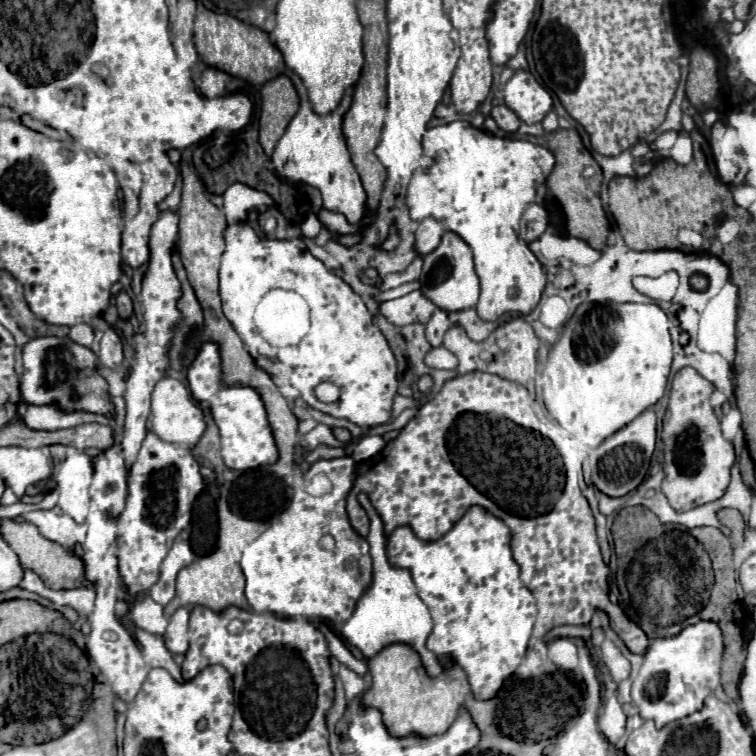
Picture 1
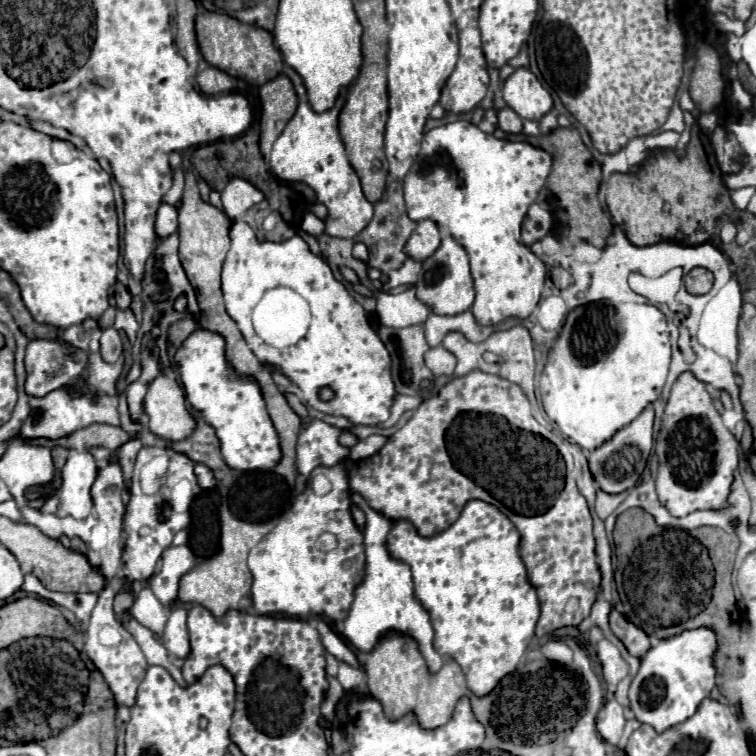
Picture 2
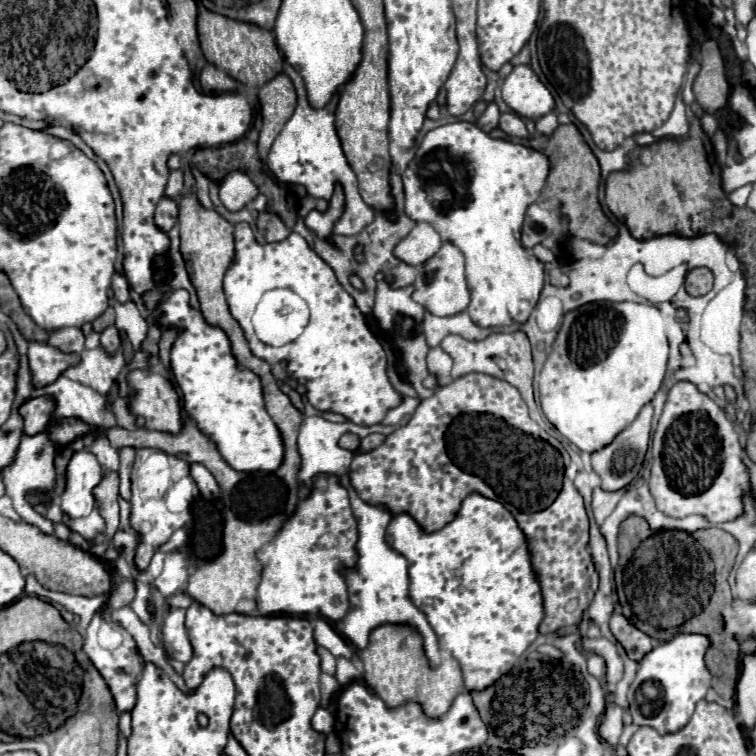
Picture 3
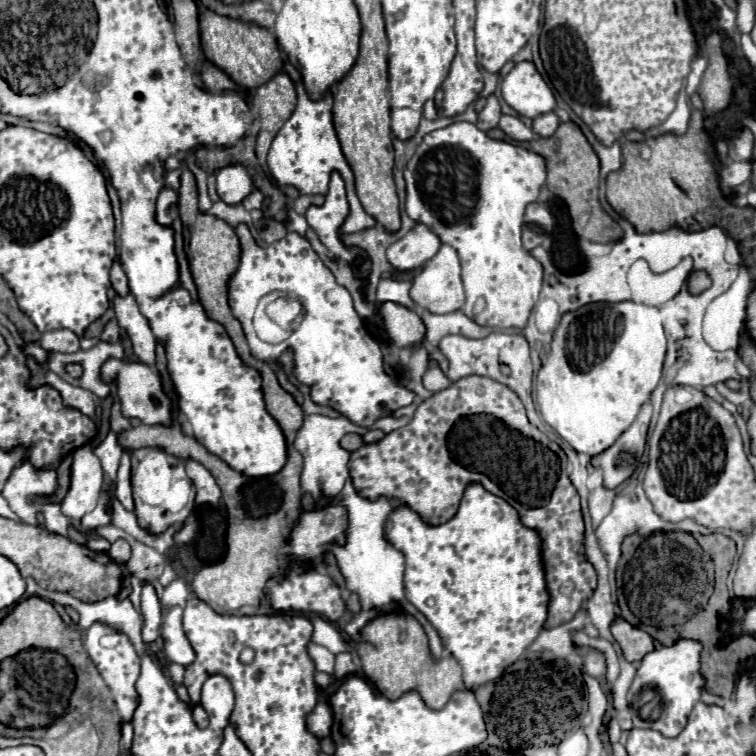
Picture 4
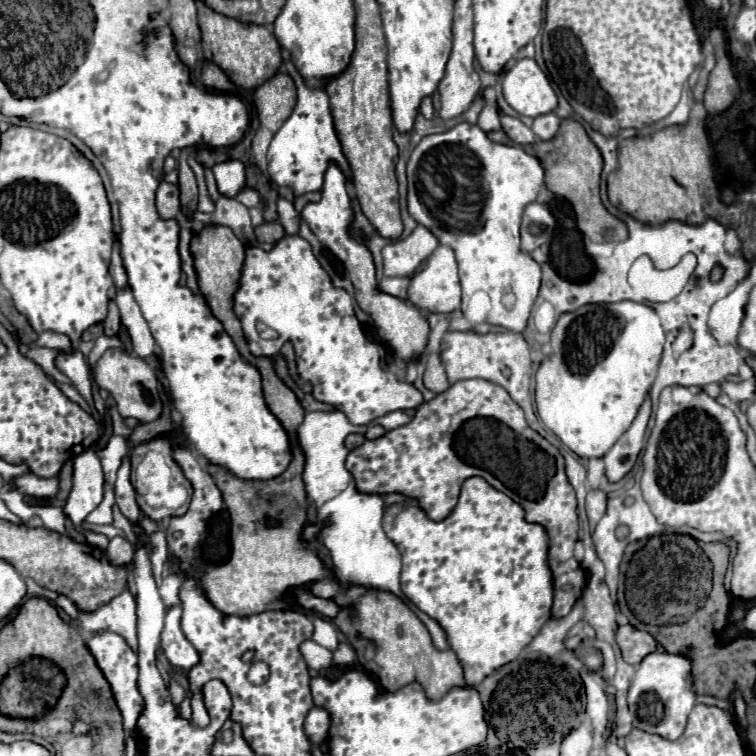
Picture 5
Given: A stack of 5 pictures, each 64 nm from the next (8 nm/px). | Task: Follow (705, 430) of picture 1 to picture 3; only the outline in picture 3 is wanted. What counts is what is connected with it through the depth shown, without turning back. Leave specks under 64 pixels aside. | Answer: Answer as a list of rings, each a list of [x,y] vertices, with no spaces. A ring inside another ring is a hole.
[[[674,384],[668,392],[664,412],[652,436],[654,462],[648,478],[648,488],[656,502],[656,508],[670,518],[686,518],[690,514],[698,514],[704,516],[710,524],[724,524],[736,520],[744,514],[742,496],[750,492],[750,474],[742,462],[742,454],[744,450],[740,446],[738,432],[726,418],[726,412],[706,394],[698,392],[694,384]]]

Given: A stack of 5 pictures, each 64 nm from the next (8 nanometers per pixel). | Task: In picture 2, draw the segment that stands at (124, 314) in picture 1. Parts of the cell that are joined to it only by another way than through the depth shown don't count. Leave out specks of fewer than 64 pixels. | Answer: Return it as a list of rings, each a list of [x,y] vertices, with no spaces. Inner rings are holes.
[[[116,282],[114,300],[116,300],[116,306],[118,306],[118,308],[122,308],[122,310],[130,306],[130,294],[128,294],[128,288],[126,288],[122,282]]]

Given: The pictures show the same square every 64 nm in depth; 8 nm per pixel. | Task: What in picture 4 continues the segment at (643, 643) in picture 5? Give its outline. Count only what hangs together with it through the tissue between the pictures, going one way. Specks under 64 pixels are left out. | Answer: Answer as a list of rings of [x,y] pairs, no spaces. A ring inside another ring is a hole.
[[[624,620],[624,628],[620,626],[618,632],[622,632],[622,634],[620,634],[620,638],[616,636],[616,642],[624,650],[624,658],[628,662],[640,662],[648,652],[652,652],[656,648],[654,640],[646,632],[630,626],[626,620]]]

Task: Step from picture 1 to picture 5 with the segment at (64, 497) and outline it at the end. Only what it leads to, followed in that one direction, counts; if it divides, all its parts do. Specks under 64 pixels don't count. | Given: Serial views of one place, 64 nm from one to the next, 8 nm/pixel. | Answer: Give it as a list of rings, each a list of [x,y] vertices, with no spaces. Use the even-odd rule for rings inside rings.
[[[94,450],[82,452],[74,460],[74,484],[66,500],[64,512],[70,516],[74,526],[80,530],[86,516],[102,502],[104,496],[104,474],[100,460]]]

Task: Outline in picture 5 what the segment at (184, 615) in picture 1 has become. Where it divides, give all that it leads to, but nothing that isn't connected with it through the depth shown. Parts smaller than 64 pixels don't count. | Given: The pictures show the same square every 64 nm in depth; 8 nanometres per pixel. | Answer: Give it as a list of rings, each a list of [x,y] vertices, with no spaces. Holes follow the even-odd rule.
[[[180,606],[168,608],[160,644],[162,644],[162,652],[164,652],[166,660],[168,660],[172,666],[188,672],[188,670],[192,670],[192,668],[198,664],[200,656],[198,656],[196,648],[194,648],[194,646],[186,640],[186,636],[182,634],[180,618],[182,618],[182,608],[180,608]]]

